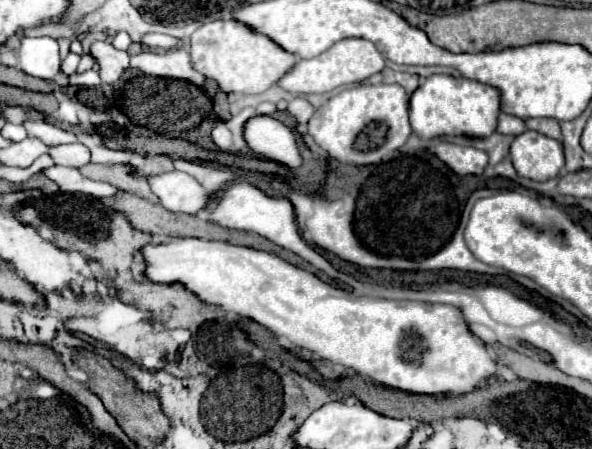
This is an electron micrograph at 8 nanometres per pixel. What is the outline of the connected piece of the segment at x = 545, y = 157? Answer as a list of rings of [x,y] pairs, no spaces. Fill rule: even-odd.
[[[525,131],[511,145],[511,161],[521,177],[533,181],[555,179],[565,165],[563,145],[537,131]]]

